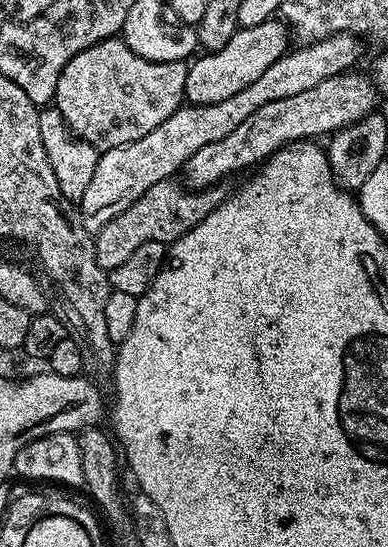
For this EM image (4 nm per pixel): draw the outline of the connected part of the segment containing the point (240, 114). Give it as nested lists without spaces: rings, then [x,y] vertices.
[[[340,34],[297,46],[297,51],[292,49],[278,57],[278,61],[274,61],[274,65],[270,65],[258,81],[234,93],[234,97],[226,97],[226,101],[218,101],[214,105],[182,105],[173,115],[166,117],[158,129],[146,133],[146,137],[138,137],[138,141],[130,145],[118,145],[118,149],[103,152],[94,169],[94,177],[78,204],[84,228],[90,233],[100,231],[108,221],[114,221],[118,213],[130,209],[130,205],[134,205],[146,189],[158,185],[158,181],[173,178],[184,163],[198,153],[198,149],[213,141],[222,141],[222,137],[242,125],[254,109],[270,105],[270,101],[282,101],[282,97],[295,97],[306,89],[314,89],[314,85],[326,81],[326,77],[353,70],[359,64],[356,62],[360,59],[360,44],[362,39],[359,35]]]

